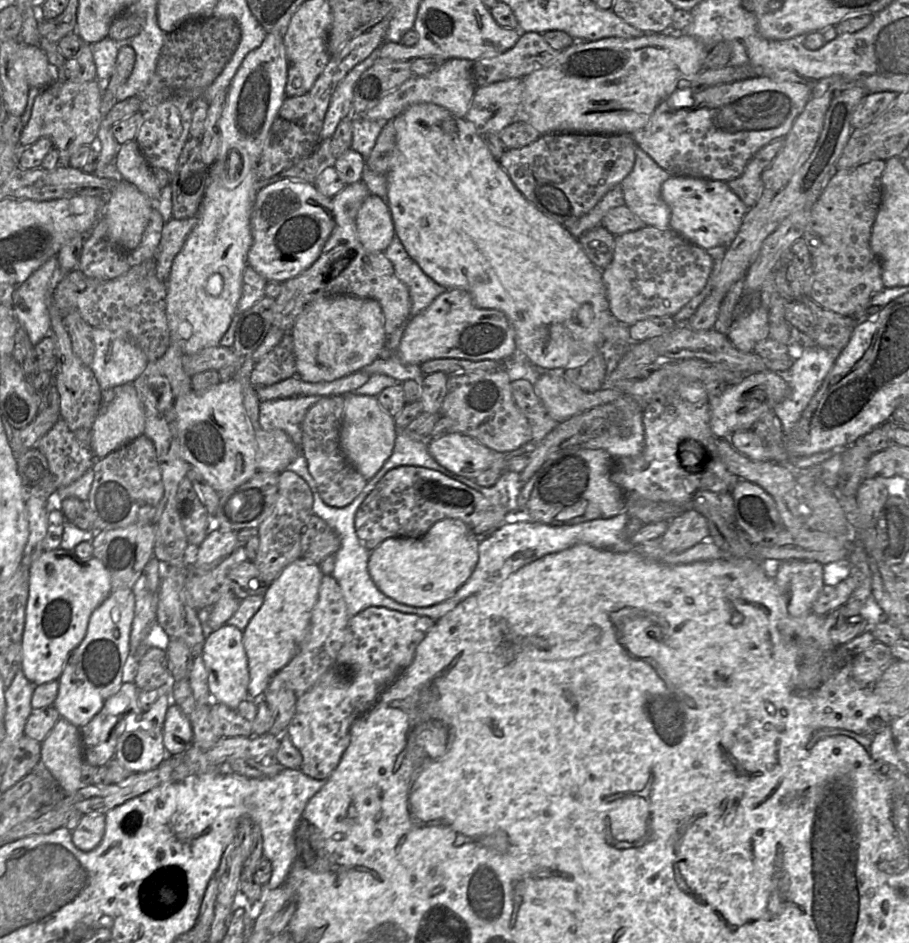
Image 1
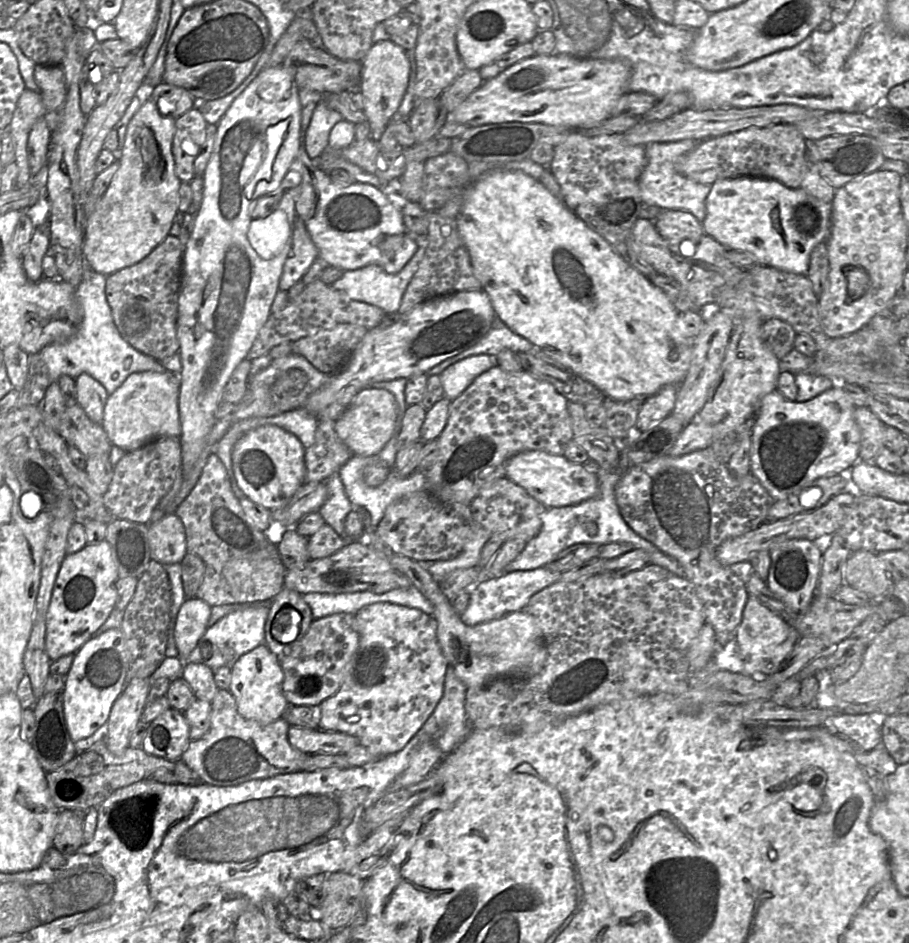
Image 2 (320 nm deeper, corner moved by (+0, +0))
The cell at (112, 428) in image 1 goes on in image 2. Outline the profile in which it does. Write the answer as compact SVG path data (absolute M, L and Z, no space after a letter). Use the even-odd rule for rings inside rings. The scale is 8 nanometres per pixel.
M142 371L130 374L123 384L109 395L103 429L111 443L125 451L136 450L162 437L180 437L180 378L172 372Z

